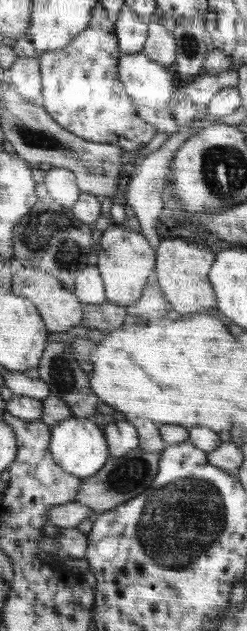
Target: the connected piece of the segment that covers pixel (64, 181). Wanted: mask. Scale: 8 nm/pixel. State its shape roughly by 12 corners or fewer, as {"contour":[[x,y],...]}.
{"contour":[[52,166],[49,200],[73,208],[84,193],[75,172]]}

